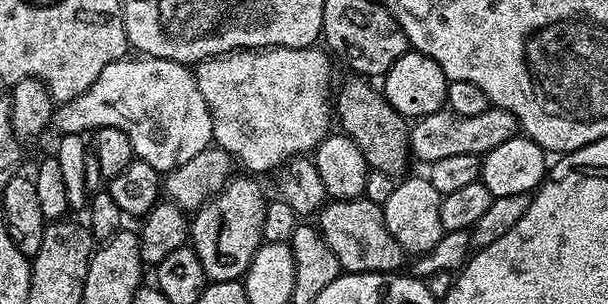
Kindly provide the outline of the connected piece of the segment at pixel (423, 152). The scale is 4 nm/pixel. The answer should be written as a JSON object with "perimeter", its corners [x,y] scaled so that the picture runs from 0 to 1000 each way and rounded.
{"perimeter":[[[803,349],[798,372],[778,372],[778,385],[755,378],[750,365],[730,359],[719,372],[706,372],[696,391],[681,395],[673,418],[673,497],[683,510],[697,543],[707,543],[725,530],[725,516],[752,516],[752,503],[766,510],[796,513],[801,500],[817,490],[817,477],[831,477],[831,464],[849,454],[855,411],[844,378],[822,352]]]}

